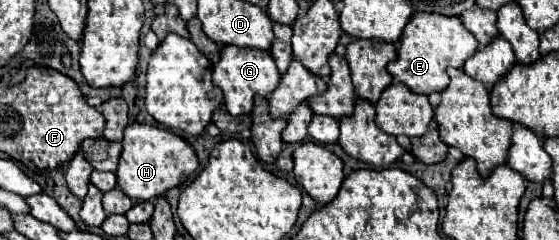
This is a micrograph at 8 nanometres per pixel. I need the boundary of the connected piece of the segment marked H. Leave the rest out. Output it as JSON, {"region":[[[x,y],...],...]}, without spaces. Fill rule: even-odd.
{"region":[[[134,123],[124,129],[122,155],[118,163],[118,187],[134,201],[150,201],[166,191],[182,185],[196,169],[198,157],[194,149],[168,129],[160,129],[146,123]]]}

